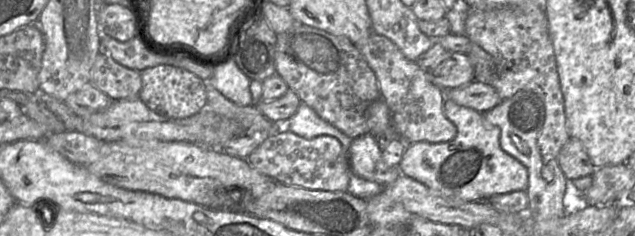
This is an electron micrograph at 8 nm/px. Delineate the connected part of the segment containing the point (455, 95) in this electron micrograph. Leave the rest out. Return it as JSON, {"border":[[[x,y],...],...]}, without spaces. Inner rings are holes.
{"border":[[[474,80],[444,92],[445,100],[451,100],[457,105],[471,108],[479,113],[492,110],[503,101],[492,86]]]}

